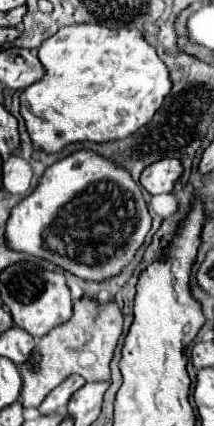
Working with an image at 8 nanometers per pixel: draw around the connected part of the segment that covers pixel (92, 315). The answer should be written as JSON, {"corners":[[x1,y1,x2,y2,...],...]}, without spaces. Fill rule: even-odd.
{"corners":[[77,300,73,306,71,320,55,326,47,336,43,336,35,344,29,364,21,366,23,408,39,408,41,400,71,374,81,374,87,382,109,382,111,380,109,362,117,348,121,330,123,330,123,314,115,306,115,302,101,306,91,300],[37,352,39,352,39,368,37,368]]}

